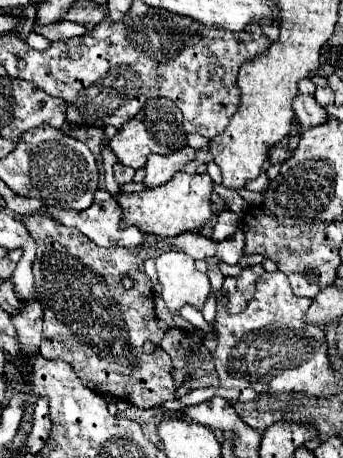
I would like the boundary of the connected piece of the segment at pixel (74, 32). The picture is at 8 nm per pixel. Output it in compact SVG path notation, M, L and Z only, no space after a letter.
M57 22L57 24L51 24L51 26L45 26L45 28L33 28L37 34L43 34L47 40L55 42L55 40L67 40L67 38L75 38L75 36L83 36L87 34L87 30L81 26L81 24L73 24L73 22Z

